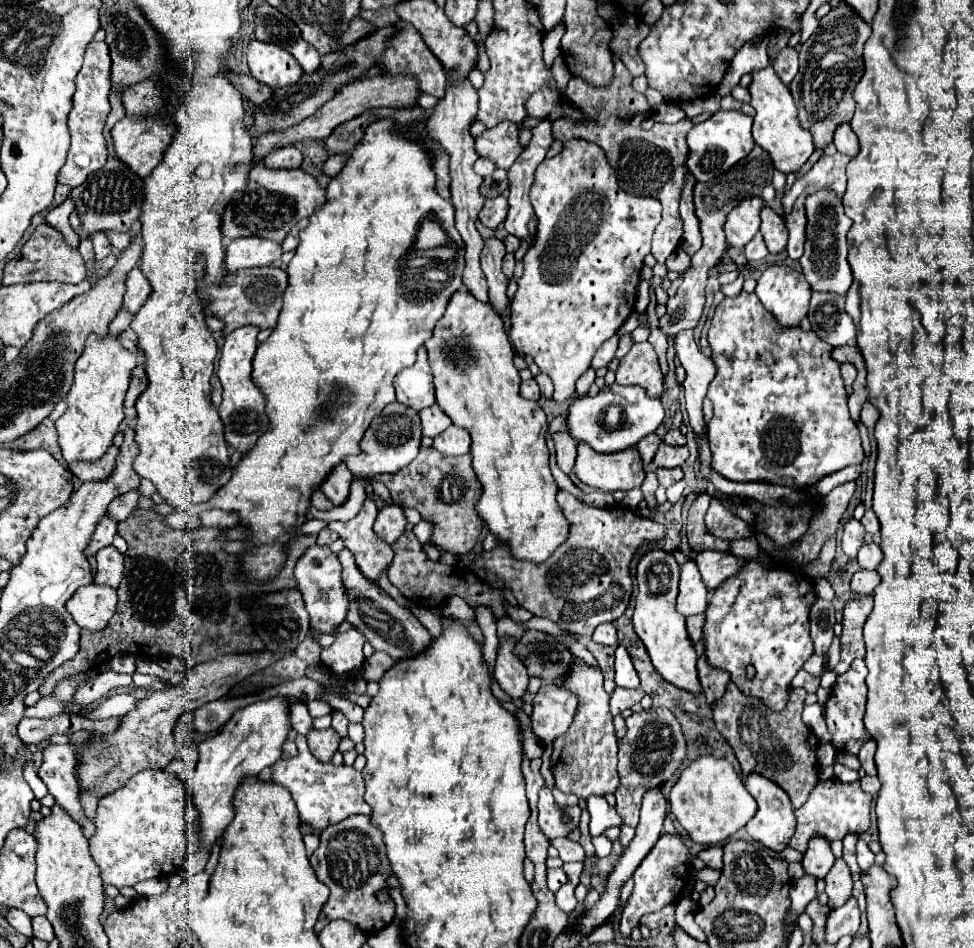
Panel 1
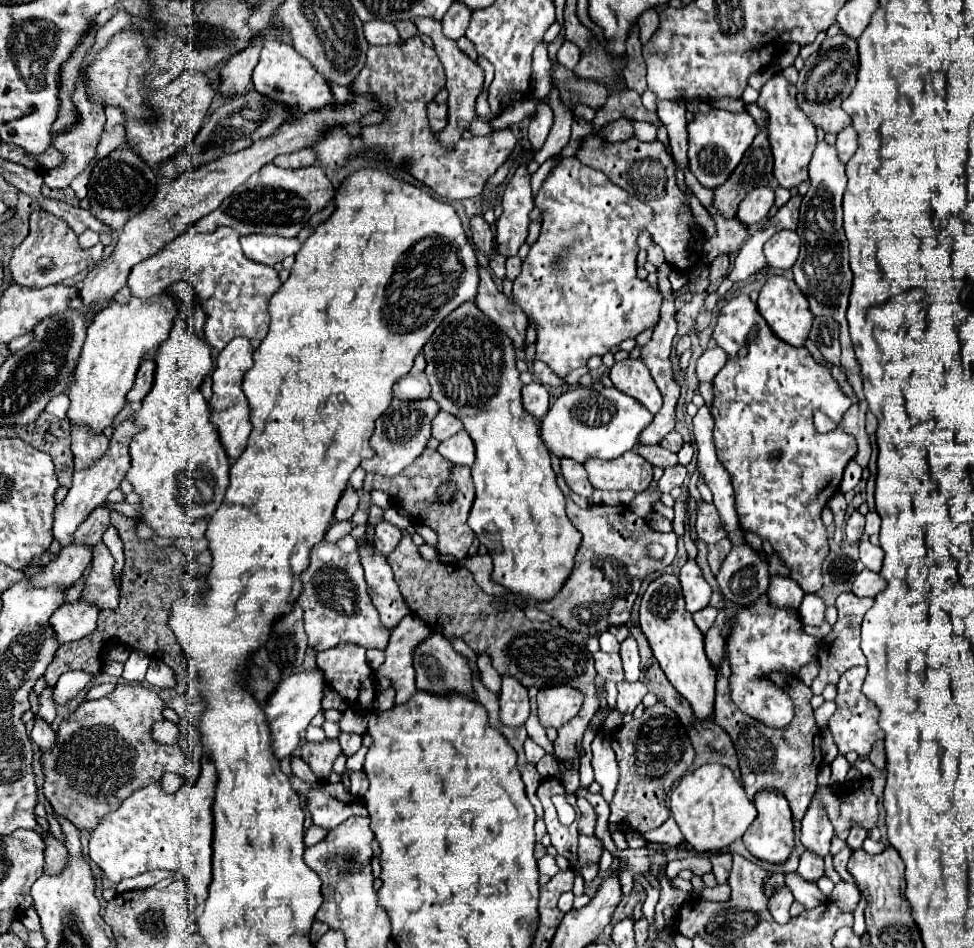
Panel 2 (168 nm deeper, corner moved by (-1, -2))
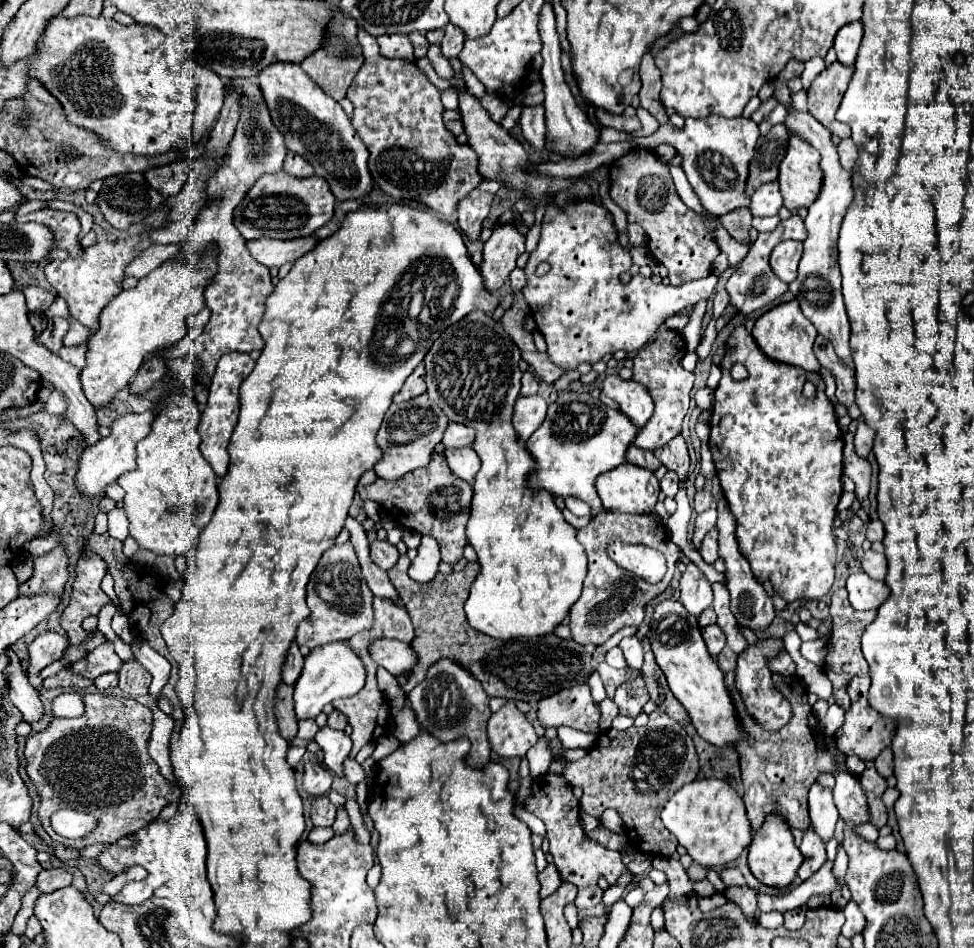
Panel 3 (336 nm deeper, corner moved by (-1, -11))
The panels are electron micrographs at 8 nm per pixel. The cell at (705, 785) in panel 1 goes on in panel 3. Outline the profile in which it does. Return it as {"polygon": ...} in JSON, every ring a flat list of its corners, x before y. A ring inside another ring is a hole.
{"polygon":[[697,779,683,785,661,809,663,825,677,837,695,863,703,867,719,867,741,855,751,843,751,827,737,791,721,779]]}

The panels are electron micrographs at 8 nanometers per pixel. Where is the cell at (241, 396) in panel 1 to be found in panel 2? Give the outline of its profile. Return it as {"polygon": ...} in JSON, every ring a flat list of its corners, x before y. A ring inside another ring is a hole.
{"polygon":[[233,338,217,356,215,370,213,370,213,398,209,400,211,406,211,420,219,430,219,438,223,442,223,448,229,458,239,458,241,452,245,450,245,442,251,434,251,406,245,400,245,394,241,390,243,384,243,374,253,366,253,348,249,338]]}

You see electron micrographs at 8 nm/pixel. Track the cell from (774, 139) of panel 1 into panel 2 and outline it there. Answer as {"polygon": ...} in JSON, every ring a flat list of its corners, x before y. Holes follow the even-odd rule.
{"polygon":[[781,74,773,76,769,82,763,84,763,88,759,92,757,106,767,112,767,126,765,128,767,128,771,152,773,152,773,158,775,158,773,174,775,174,777,182,785,188,799,186,803,180,809,178,807,176,807,166,809,166,811,154,815,150,817,136,815,136,815,126,809,122,809,118,797,106,795,86,789,84,789,90,787,90,787,80]]}

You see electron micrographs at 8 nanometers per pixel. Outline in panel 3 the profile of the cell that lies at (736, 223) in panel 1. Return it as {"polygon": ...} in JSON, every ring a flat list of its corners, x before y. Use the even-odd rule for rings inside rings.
{"polygon":[[773,181,773,183,763,183,755,193,753,193,753,199,751,199,751,213,753,217,767,217,767,215,777,215,779,209,783,207,783,197,781,197,781,191,779,191,779,183]]}

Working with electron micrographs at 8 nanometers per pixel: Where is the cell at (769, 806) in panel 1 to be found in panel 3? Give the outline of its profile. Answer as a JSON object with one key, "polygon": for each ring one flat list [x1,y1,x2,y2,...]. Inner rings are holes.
{"polygon":[[771,815,769,819,765,819,765,823,755,833,755,837,753,837,751,845,749,845,749,867,751,867,751,873,763,885,787,887,797,877,797,869,801,867,801,863,803,863,803,855,801,855,801,851,797,849,795,841,793,841,789,825,779,815]]}

